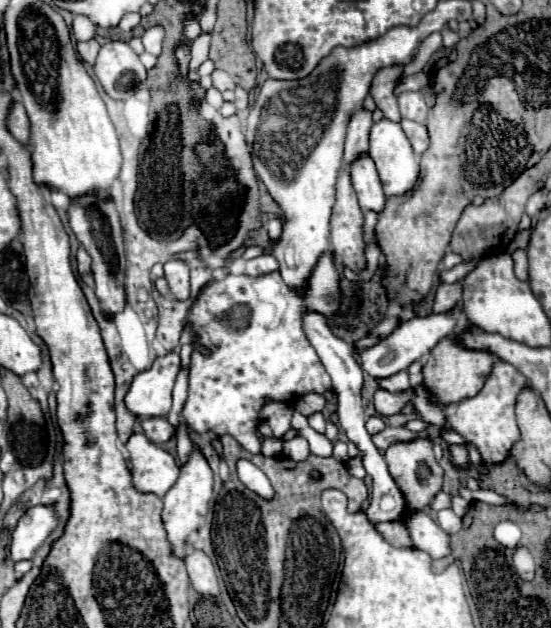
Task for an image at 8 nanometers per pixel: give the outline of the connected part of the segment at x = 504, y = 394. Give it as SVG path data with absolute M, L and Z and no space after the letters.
M497 361L483 389L475 397L459 401L447 409L447 427L455 429L467 441L475 443L485 461L489 463L505 461L505 457L511 451L511 445L519 439L519 429L515 421L515 397L523 387L527 387L527 379L513 365Z

